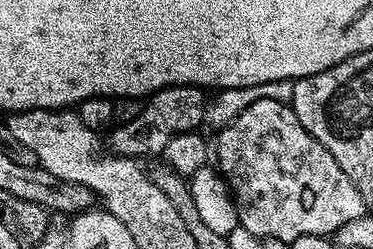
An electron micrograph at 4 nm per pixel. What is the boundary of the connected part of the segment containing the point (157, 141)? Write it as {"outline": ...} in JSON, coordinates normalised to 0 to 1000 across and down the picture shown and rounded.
{"outline":[[[517,337],[437,353],[429,369],[408,369],[386,414],[383,450],[357,474],[357,490],[300,510],[295,606],[311,627],[343,635],[424,631],[453,586],[453,554],[483,546],[499,530],[520,530],[547,494],[555,458],[558,390],[547,357]]]}

